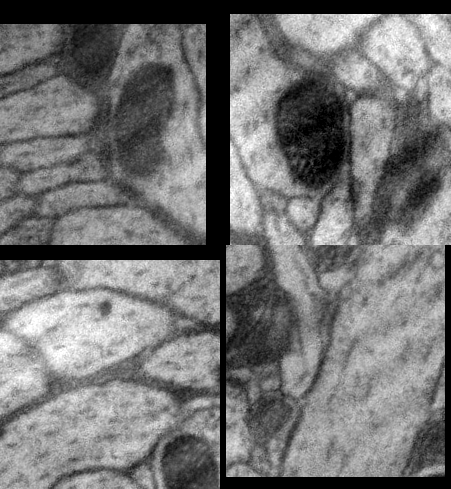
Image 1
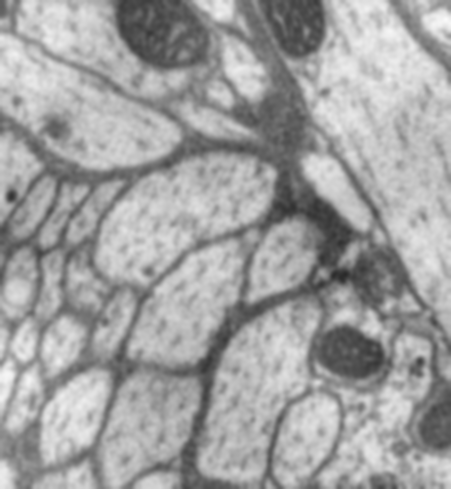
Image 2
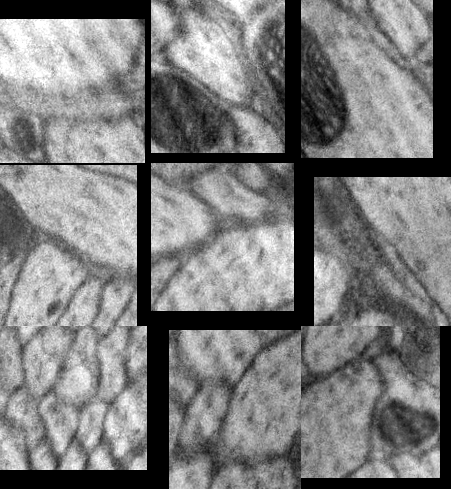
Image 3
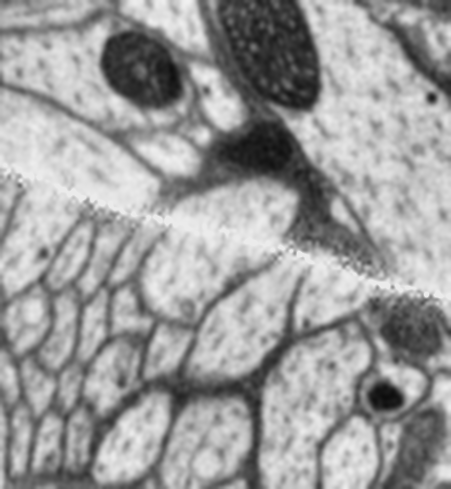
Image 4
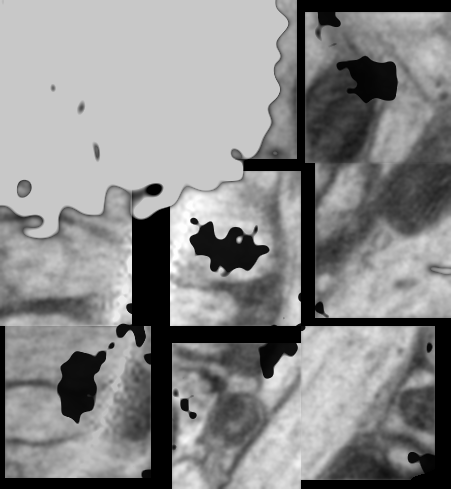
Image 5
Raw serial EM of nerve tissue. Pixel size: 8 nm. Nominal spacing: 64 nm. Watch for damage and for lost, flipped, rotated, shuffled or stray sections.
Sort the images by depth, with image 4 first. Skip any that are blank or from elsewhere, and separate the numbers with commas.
4, 3, 2, 5, 1

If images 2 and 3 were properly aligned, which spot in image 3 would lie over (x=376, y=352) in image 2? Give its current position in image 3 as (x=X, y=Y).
(x=429, y=425)

